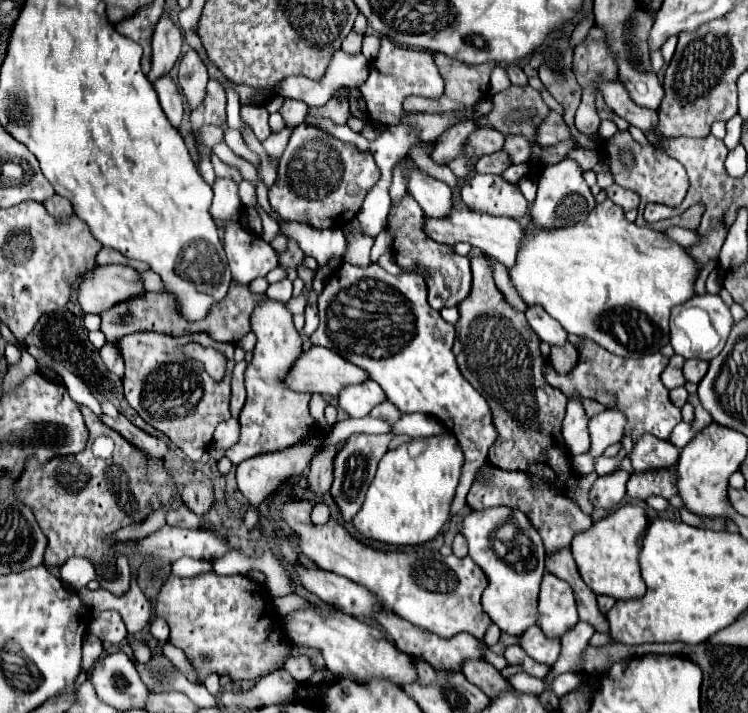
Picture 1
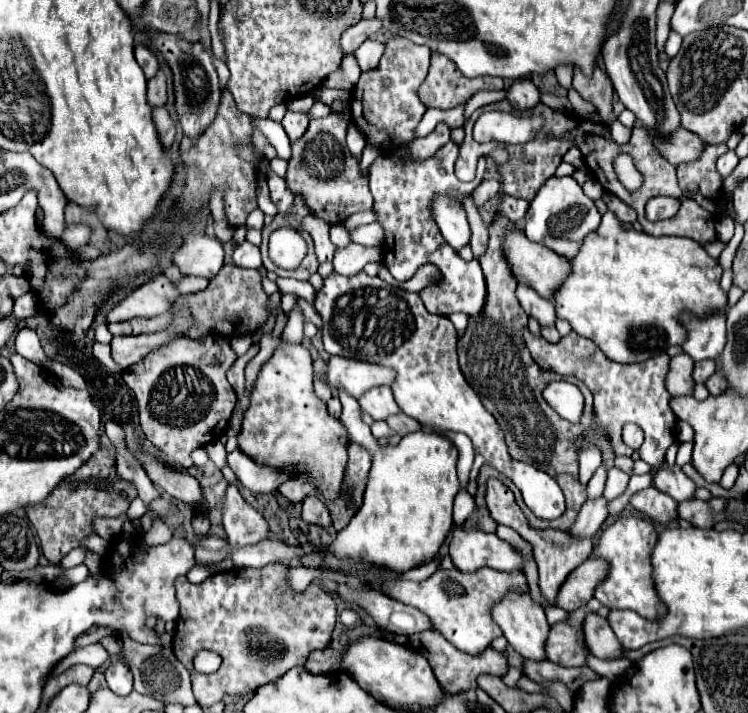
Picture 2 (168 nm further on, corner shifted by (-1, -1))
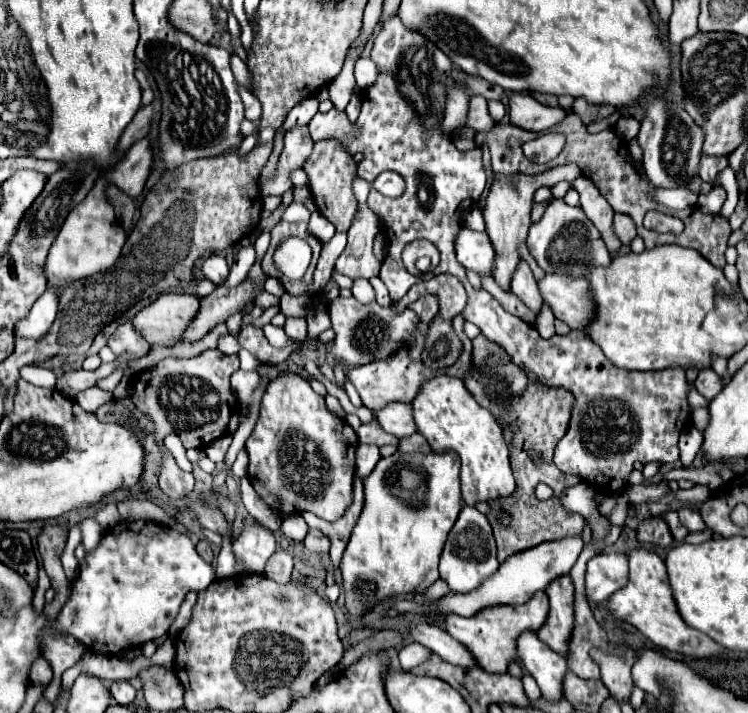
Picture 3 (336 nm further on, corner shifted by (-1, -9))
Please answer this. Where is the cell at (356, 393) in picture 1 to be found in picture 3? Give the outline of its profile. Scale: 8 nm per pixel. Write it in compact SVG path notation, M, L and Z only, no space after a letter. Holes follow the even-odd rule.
M390 403L384 409L376 411L376 421L386 433L392 433L396 437L408 437L416 433L416 425L412 419L412 407L406 403Z

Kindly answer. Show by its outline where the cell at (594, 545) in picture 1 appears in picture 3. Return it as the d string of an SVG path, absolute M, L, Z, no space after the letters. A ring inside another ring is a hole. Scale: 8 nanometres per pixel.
M644 547L628 549L628 559L630 559L630 581L626 583L626 587L618 589L608 599L608 611L616 621L630 623L644 637L648 637L654 645L676 651L676 653L696 655L696 657L710 657L710 655L718 655L718 653L724 651L710 637L706 637L704 633L688 627L682 621L682 617L676 609L676 603L672 599L672 589L670 589L668 577L666 577L664 561L654 551L644 549Z

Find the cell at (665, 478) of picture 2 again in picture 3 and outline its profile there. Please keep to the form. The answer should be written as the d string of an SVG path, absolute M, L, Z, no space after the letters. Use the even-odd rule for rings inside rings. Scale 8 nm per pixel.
M680 507L678 509L678 515L680 515L680 521L682 525L688 529L688 531L702 531L706 525L698 513L698 509L694 507Z

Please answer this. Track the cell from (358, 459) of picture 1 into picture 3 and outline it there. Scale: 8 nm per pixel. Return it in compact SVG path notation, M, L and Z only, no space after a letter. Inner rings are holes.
M356 475L354 477L354 499L352 499L352 505L346 509L346 513L334 521L334 523L328 523L320 517L316 517L314 513L302 513L304 521L308 523L308 527L312 529L320 529L324 535L330 537L332 541L332 547L330 547L330 557L334 561L334 565L338 567L338 561L342 557L342 551L346 549L346 543L350 539L350 533L360 517L360 511L362 511L362 505L364 505L364 493L362 493L362 479Z

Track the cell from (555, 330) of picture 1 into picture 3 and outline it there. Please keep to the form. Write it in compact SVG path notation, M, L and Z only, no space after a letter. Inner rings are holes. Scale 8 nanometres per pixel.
M520 261L514 277L512 277L512 285L510 285L512 293L528 307L532 309L536 315L540 313L542 309L542 297L538 293L538 287L536 287L536 279L528 267L526 261Z

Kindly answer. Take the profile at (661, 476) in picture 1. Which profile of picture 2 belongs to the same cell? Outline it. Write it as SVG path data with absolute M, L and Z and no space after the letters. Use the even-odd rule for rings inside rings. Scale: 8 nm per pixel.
M648 487L640 493L636 493L630 501L630 505L646 515L648 519L654 519L654 523L662 523L662 525L668 525L672 521L676 521L676 501L672 497L668 497L666 493L660 493L658 489L654 487Z

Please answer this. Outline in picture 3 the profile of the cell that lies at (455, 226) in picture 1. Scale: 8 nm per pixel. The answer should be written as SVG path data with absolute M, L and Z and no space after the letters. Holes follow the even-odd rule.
M546 273L538 281L540 295L554 317L578 331L584 329L594 315L594 303L586 287L588 281L584 277L566 277L560 273Z

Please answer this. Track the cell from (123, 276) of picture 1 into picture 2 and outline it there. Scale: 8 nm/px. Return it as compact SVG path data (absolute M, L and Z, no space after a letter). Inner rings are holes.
M156 275L150 283L138 287L132 295L120 301L114 311L110 311L108 321L122 323L134 317L156 317L166 313L174 301L180 297L180 291L166 275Z

